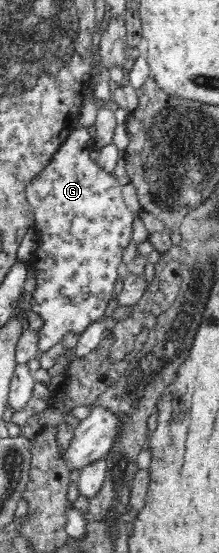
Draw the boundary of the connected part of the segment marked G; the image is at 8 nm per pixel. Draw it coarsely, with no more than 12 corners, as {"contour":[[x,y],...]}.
{"contour":[[76,128],[26,189],[46,352],[104,318],[136,214]]}

